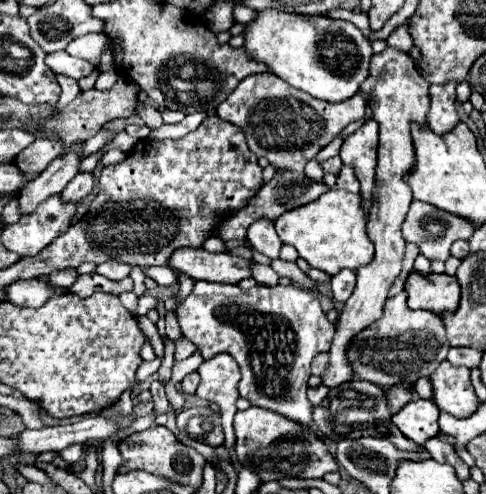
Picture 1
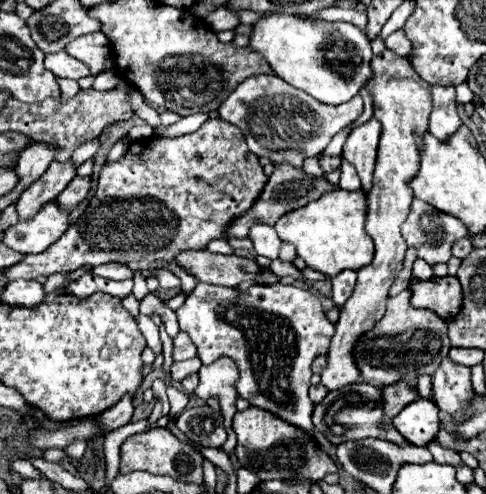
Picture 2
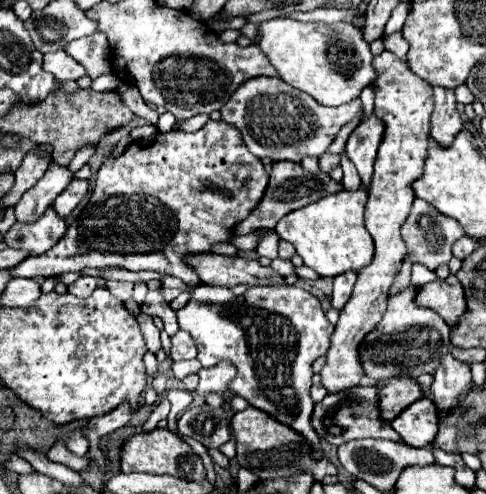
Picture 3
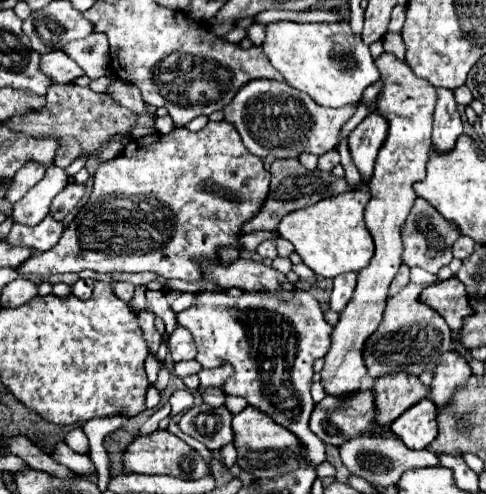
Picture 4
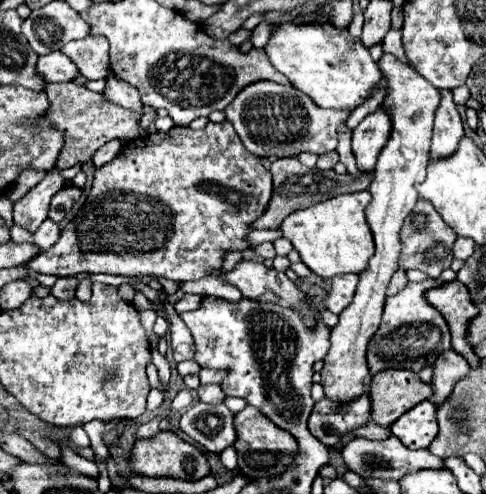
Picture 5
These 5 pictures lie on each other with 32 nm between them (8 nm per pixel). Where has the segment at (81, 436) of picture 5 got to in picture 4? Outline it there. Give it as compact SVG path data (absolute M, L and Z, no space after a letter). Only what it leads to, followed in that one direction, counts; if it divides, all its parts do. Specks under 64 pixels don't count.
M74 428L74 430L70 430L68 434L66 434L66 440L64 440L74 452L78 452L78 454L84 454L86 450L88 450L88 438L86 438L86 434L82 432L82 428Z

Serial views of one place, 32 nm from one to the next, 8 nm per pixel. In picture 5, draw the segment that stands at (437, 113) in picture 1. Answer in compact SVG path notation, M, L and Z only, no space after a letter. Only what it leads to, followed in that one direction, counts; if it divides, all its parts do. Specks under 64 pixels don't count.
M440 90L440 94L442 94L442 100L436 110L434 136L432 136L432 148L430 148L432 158L450 156L456 150L458 140L464 136L462 120L456 110L456 104L452 100L452 92Z

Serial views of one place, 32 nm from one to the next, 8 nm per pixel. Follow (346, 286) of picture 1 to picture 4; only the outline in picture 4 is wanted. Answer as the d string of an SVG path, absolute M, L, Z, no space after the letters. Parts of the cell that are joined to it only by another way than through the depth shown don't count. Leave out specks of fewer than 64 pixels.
M346 272L334 278L334 290L330 296L330 308L334 312L342 312L348 300L352 298L352 290L356 286L356 272Z

